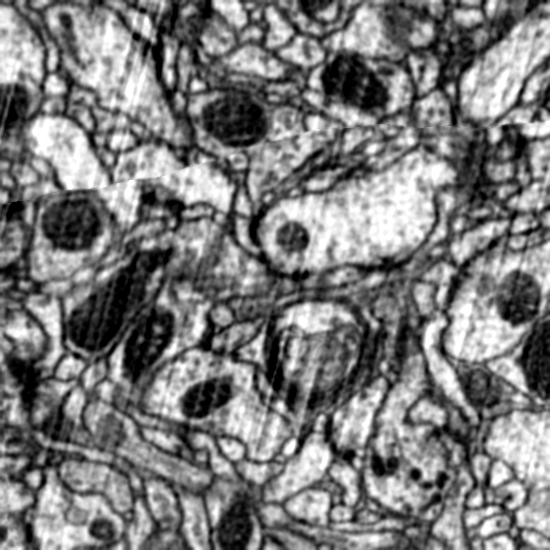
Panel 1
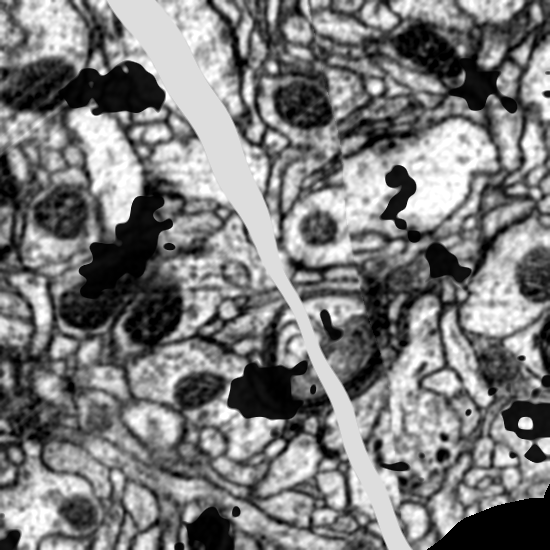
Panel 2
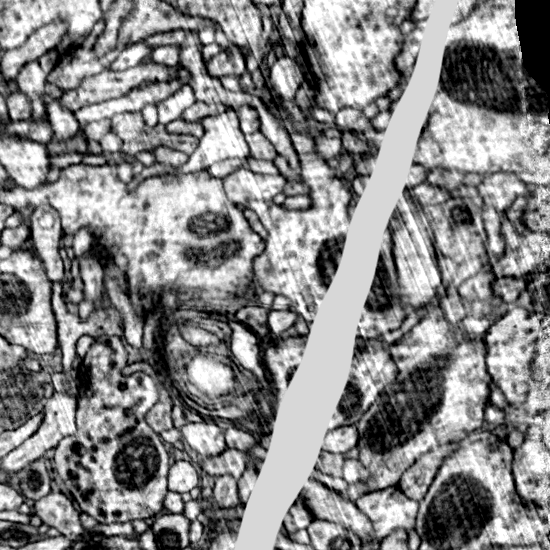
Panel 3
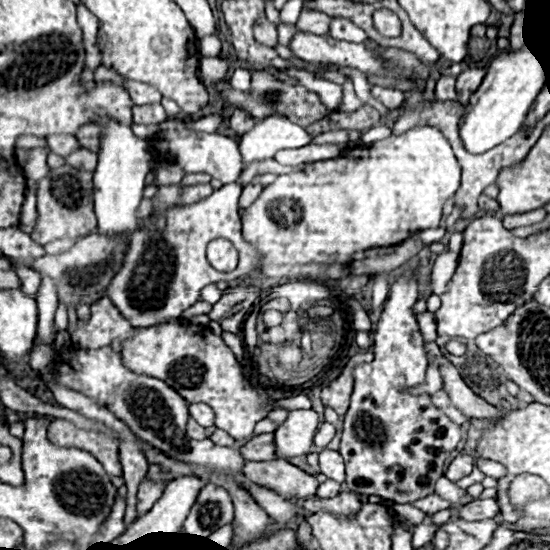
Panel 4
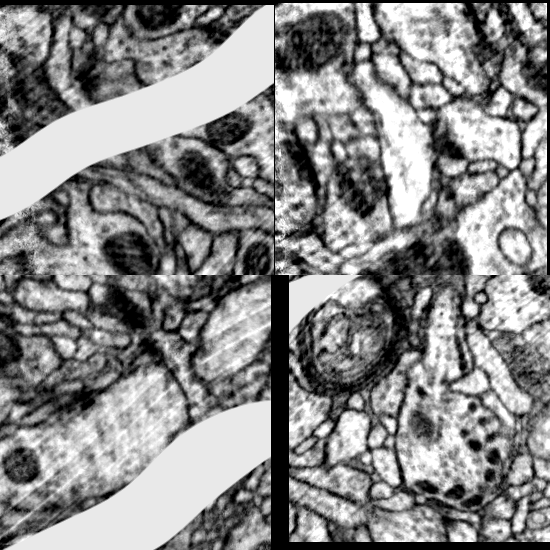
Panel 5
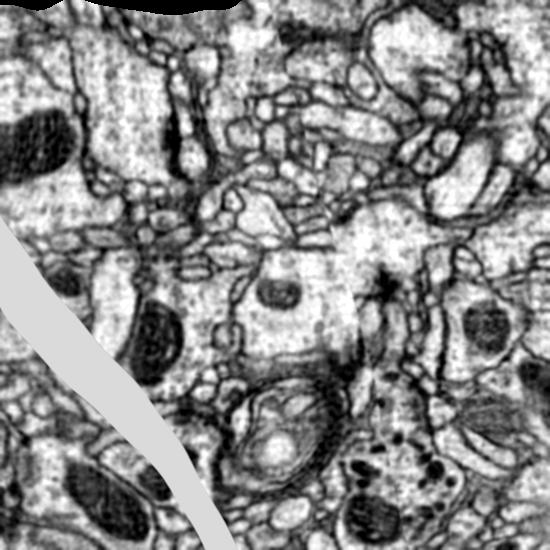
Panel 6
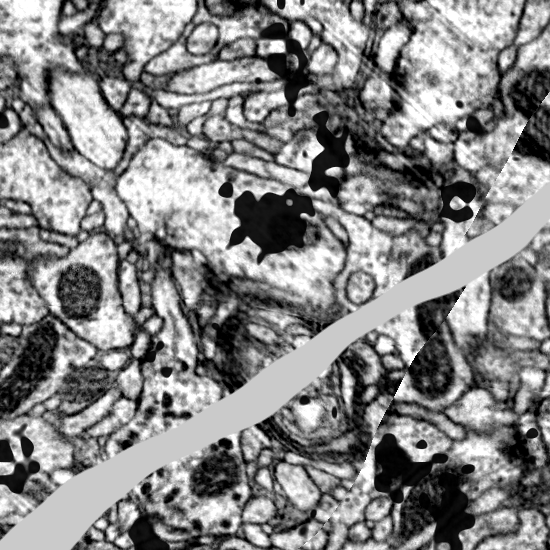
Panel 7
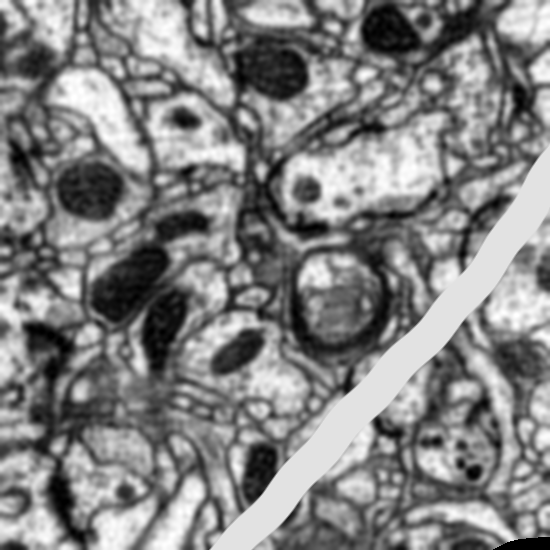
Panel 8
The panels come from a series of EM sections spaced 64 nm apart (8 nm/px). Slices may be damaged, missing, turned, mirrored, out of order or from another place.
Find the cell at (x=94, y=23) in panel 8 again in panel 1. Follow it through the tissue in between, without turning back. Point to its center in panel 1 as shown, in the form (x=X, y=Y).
(x=82, y=97)

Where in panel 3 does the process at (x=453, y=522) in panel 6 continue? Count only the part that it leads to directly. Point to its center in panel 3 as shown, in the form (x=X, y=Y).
(x=55, y=511)

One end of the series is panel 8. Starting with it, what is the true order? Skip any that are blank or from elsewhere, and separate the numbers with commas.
8, 1, 2, 5, 4, 7, 6, 3

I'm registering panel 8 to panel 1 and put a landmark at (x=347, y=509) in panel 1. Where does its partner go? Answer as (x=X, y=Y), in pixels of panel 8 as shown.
(x=396, y=484)

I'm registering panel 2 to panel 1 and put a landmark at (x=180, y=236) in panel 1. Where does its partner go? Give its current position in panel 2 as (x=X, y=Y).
(x=182, y=229)

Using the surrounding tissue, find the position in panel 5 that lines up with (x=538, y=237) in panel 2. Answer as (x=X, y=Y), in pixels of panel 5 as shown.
(x=263, y=536)

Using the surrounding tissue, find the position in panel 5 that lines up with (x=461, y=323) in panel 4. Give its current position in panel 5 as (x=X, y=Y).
(x=507, y=314)

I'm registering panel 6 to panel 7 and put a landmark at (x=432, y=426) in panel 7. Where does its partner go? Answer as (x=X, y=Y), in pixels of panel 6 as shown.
(x=111, y=447)

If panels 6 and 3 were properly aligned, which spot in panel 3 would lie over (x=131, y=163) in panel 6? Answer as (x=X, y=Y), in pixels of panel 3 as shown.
(x=351, y=86)

